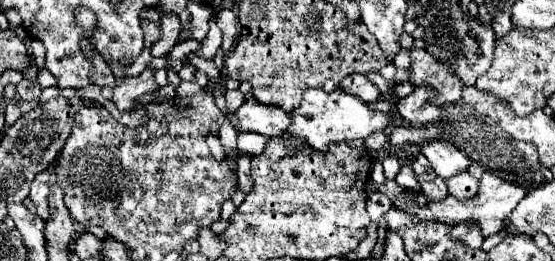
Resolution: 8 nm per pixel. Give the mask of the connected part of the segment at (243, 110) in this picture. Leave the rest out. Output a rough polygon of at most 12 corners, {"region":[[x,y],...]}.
{"region":[[249,97],[235,111],[241,131],[279,137],[287,111]]}

